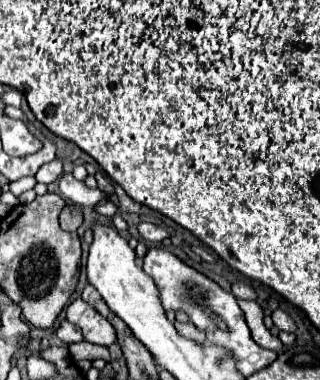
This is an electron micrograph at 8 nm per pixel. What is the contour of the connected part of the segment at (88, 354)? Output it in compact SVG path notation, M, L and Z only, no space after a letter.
M80 341L80 343L74 343L68 347L70 351L70 357L74 361L82 361L82 359L88 359L88 361L94 361L94 359L104 359L108 361L110 353L106 347L100 347L100 345L92 345L88 341Z

